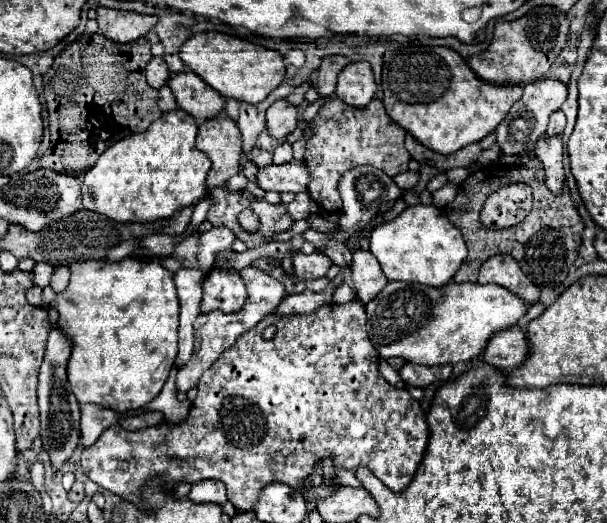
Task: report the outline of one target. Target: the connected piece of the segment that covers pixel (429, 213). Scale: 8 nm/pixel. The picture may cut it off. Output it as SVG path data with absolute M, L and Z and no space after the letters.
M410 206L392 222L384 222L370 234L370 252L382 266L388 280L418 282L440 288L452 280L466 260L466 244L460 230L450 224L438 206Z

